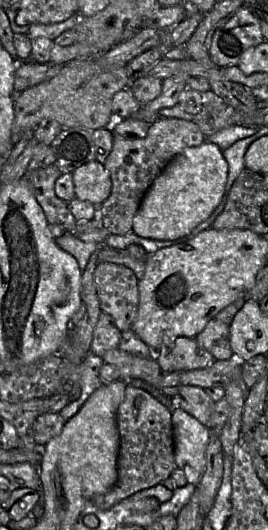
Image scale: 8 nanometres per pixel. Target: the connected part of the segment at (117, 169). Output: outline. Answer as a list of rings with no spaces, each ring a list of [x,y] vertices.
[[[163,116],[150,125],[144,138],[125,138],[113,134],[113,147],[104,162],[111,177],[111,193],[99,206],[102,224],[110,234],[132,232],[134,216],[154,180],[177,154],[205,141],[207,138],[193,121]]]

